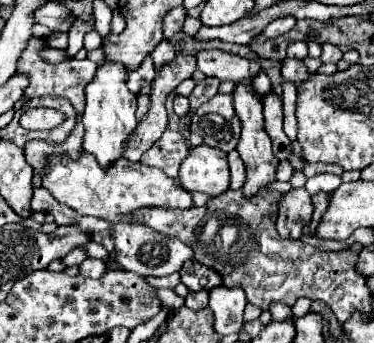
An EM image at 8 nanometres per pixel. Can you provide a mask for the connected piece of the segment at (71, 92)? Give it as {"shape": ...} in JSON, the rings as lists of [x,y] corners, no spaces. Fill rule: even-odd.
{"shape":[[[31,37],[27,43],[27,49],[21,53],[19,61],[17,61],[17,73],[27,75],[29,79],[29,87],[25,89],[23,97],[25,99],[33,99],[35,95],[57,95],[63,97],[67,101],[71,101],[71,105],[75,107],[77,115],[83,113],[83,87],[91,81],[91,75],[95,75],[95,67],[97,63],[93,61],[63,61],[63,63],[47,63],[39,53],[43,51],[45,41],[41,37]]]}

